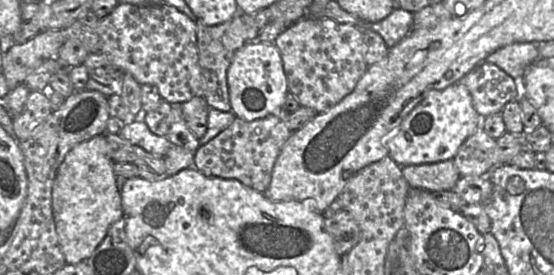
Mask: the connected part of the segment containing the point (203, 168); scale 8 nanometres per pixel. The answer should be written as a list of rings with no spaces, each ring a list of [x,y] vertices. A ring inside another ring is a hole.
[[[284,109],[253,121],[235,117],[228,127],[205,144],[199,145],[194,151],[194,164],[206,176],[236,179],[265,193],[271,181],[275,161],[291,134]]]

